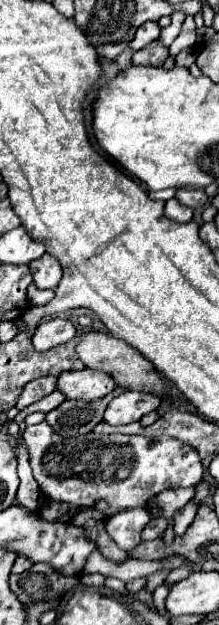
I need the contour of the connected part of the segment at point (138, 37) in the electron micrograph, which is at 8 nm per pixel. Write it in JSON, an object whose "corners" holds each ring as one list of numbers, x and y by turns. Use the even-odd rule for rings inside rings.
{"corners":[[144,23,142,27,138,27,134,39,130,41,130,49,132,49,132,51,138,51,138,49,150,45,152,41,156,41,158,37,160,37,160,27,158,27,158,23]]}

